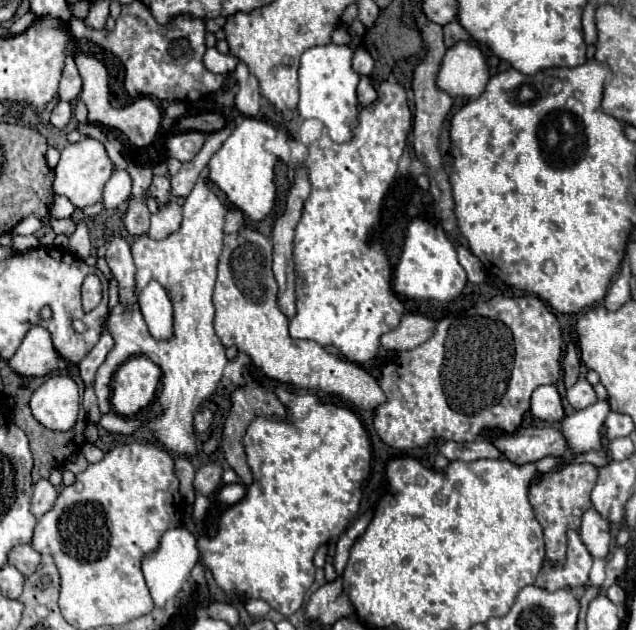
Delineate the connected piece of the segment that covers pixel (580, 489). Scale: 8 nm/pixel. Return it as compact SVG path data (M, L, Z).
M568 464L556 472L548 472L540 476L538 482L530 486L528 500L534 508L538 522L544 528L544 542L546 542L546 558L552 564L562 566L566 560L566 532L580 530L580 520L586 510L592 508L590 492L598 482L598 468L592 464Z

